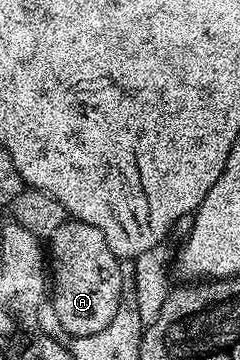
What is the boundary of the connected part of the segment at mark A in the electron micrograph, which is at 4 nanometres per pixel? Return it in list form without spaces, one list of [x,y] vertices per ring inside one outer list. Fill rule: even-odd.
[[[68,219],[47,240],[51,265],[51,302],[58,325],[68,338],[101,333],[120,307],[121,261],[99,229]]]

